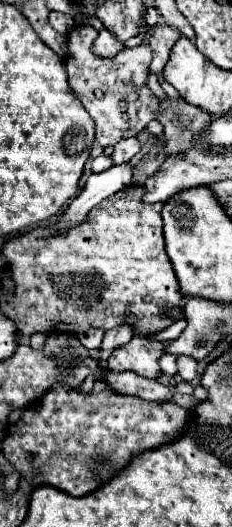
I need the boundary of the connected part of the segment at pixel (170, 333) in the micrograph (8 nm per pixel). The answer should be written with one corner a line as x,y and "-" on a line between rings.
184,318
175,321
170,327
157,334
148,335
147,337
152,341
168,341
176,339
186,327
187,322

